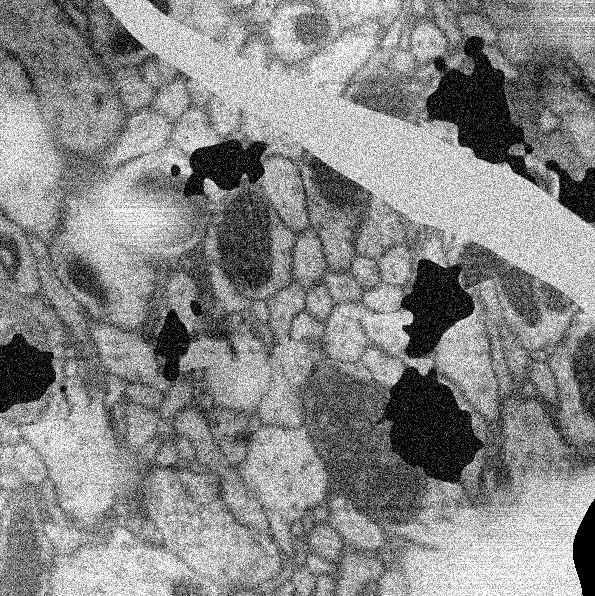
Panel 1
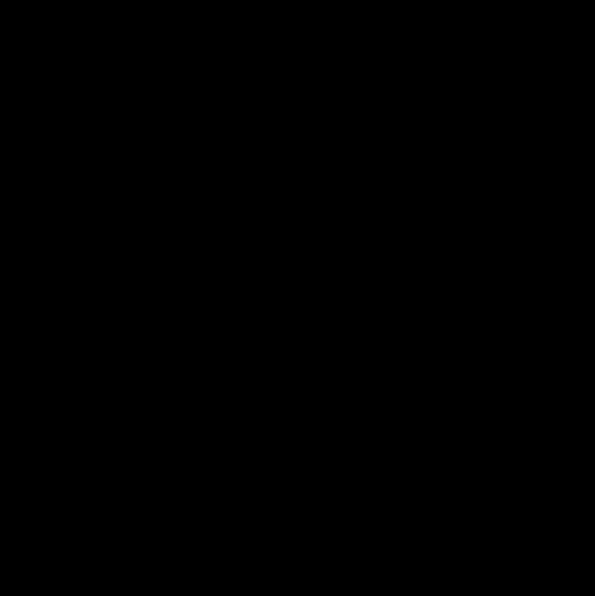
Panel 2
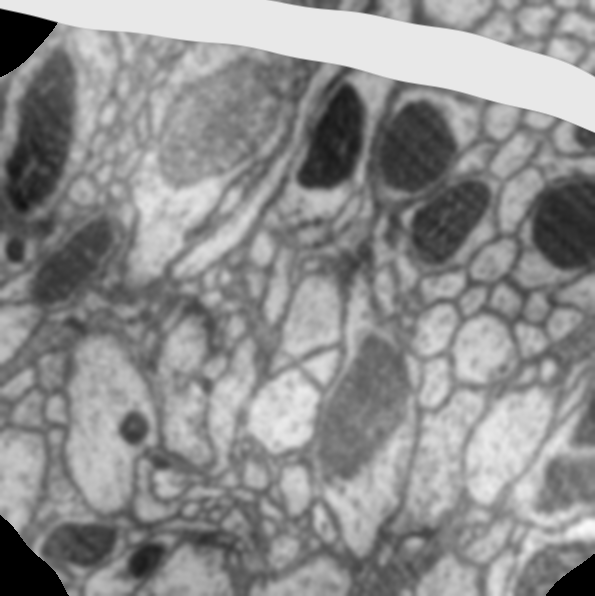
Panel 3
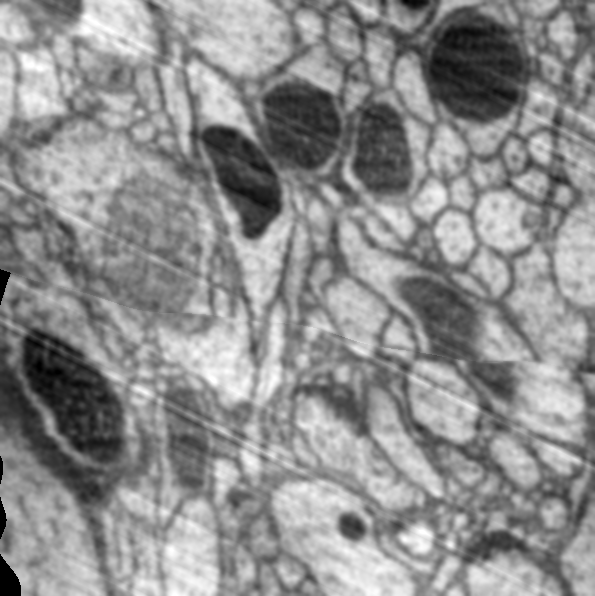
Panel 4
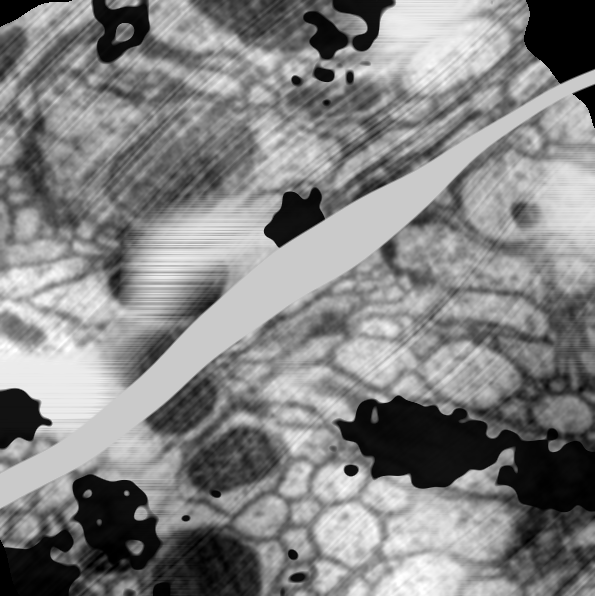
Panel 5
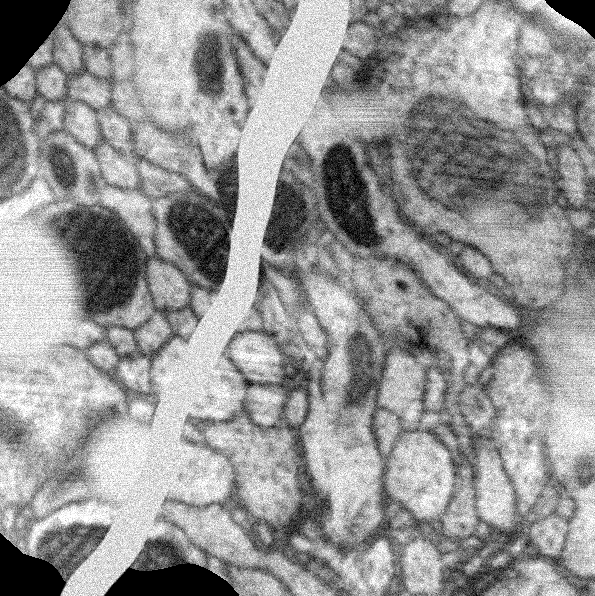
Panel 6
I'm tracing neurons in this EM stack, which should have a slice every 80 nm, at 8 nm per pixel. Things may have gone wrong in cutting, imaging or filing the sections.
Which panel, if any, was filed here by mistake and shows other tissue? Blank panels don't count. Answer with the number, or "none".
none

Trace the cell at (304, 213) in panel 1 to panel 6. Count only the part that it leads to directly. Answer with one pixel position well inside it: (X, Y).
(133, 210)

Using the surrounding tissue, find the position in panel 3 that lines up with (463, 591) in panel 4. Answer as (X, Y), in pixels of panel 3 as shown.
(162, 551)

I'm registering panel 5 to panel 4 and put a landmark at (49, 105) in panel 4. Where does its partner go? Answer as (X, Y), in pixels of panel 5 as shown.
(13, 145)

